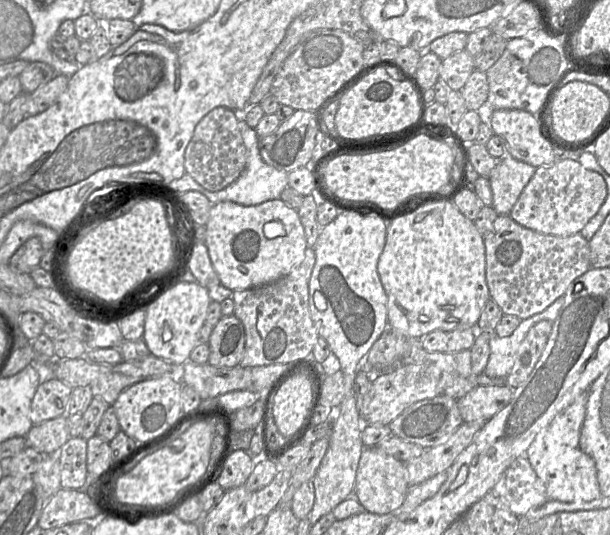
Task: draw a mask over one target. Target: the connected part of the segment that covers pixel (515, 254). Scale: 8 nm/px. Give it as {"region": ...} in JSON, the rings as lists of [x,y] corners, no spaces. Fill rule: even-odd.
{"region":[[[499,215],[493,223],[493,230],[483,237],[490,299],[500,307],[504,315],[513,315],[520,320],[543,312],[555,300],[564,296],[575,279],[591,268],[589,241],[580,233],[568,237],[545,235],[521,226],[509,215]]]}

